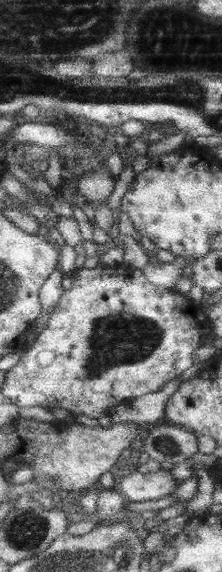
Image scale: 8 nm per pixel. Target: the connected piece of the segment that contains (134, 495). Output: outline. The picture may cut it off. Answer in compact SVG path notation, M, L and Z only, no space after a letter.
M171 467L167 469L154 469L143 474L133 471L124 476L119 482L120 494L123 494L126 502L143 502L145 500L157 500L172 494L178 483L171 473Z

